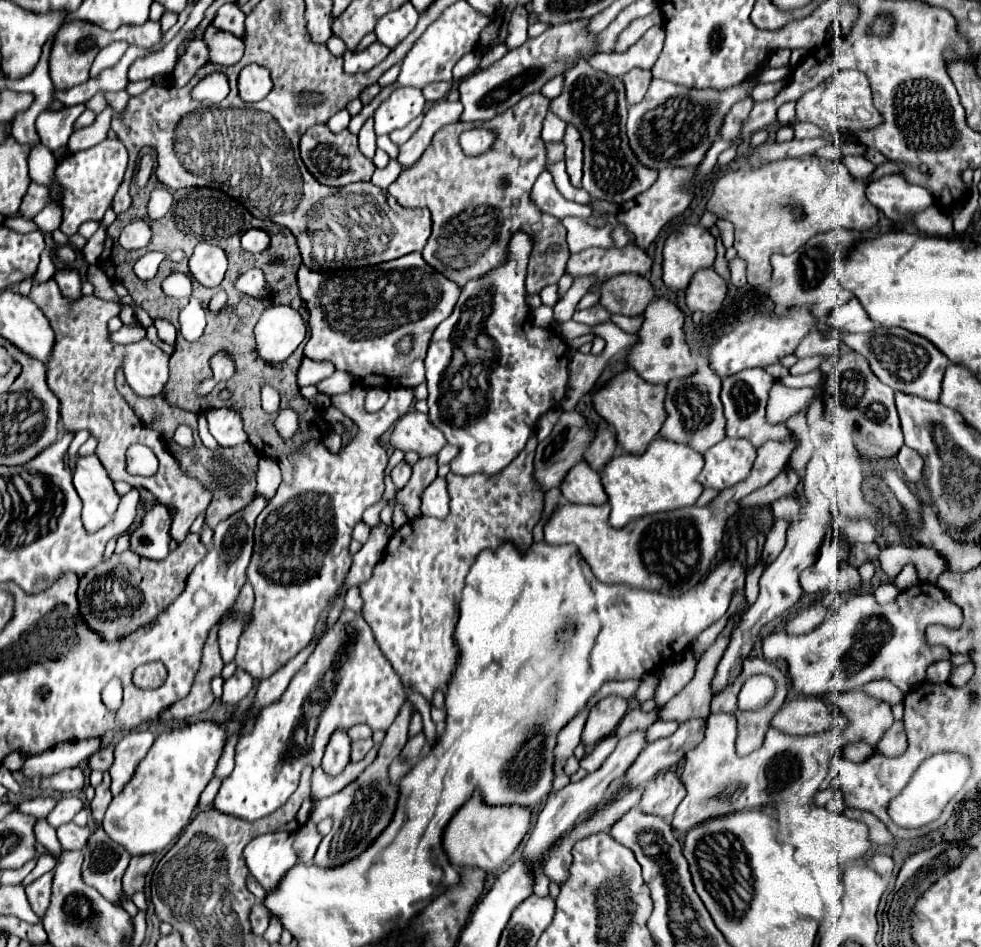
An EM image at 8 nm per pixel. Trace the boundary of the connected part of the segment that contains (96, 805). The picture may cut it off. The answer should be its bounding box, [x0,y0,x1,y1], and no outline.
[91,772,111,824]

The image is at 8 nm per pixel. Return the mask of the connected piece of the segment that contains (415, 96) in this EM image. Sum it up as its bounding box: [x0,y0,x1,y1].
[375,88,425,134]

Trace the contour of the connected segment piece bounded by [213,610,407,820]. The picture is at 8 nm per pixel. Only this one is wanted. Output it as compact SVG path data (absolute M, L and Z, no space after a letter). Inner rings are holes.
M343 610L337 622L319 640L305 666L295 674L281 700L263 708L257 714L255 726L239 740L235 748L235 770L223 780L213 806L219 812L233 814L243 820L269 816L295 792L301 770L305 766L315 768L321 764L325 744L337 728L349 730L353 724L369 724L373 730L387 730L405 700L407 694L403 682L391 668L389 660L379 652L367 622L351 610ZM329 668L335 670L335 684L327 700L327 708L319 716L311 744L301 746L295 734L301 724L299 718L303 716L303 704Z

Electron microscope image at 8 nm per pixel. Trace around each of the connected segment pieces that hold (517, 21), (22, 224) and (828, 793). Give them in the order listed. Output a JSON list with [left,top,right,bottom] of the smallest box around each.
[[507,6,529,48],[3,218,39,234],[813,788,841,806]]

